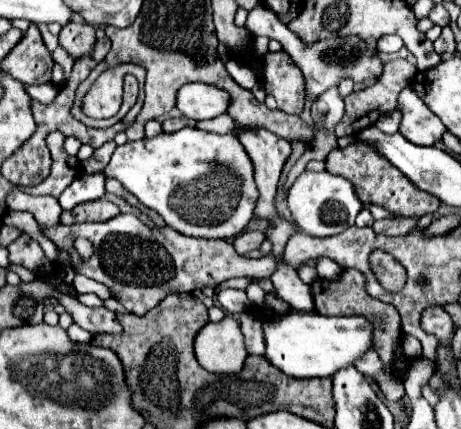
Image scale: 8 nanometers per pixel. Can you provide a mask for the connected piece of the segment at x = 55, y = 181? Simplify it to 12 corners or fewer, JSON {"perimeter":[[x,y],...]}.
{"perimeter":[[64,134],[46,136],[52,156],[52,170],[30,194],[58,198],[80,174],[76,156],[62,148]]}

